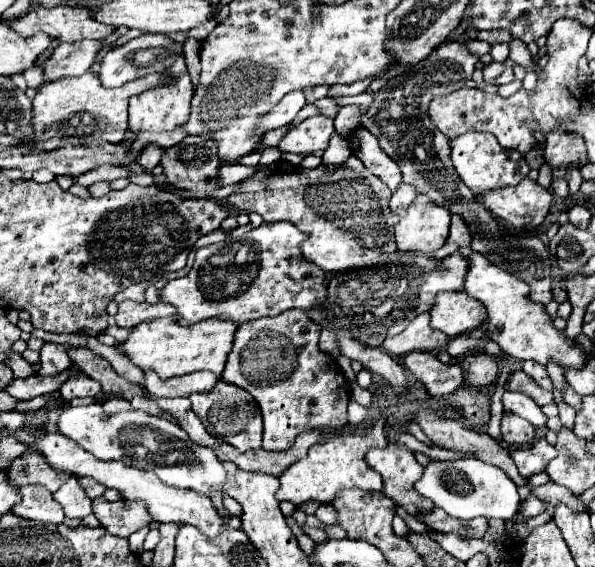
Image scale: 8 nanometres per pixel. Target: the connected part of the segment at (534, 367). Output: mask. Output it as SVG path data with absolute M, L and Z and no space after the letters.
M523 362L523 372L525 372L525 374L527 374L527 372L531 372L531 378L533 378L541 388L545 388L545 390L549 390L549 392L553 392L553 384L551 384L551 380L549 380L549 374L547 374L547 370L545 370L545 368L541 368L541 364Z

